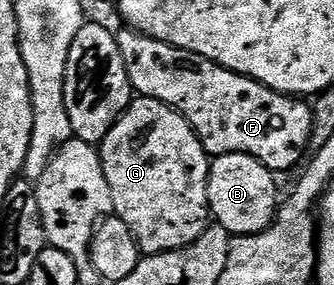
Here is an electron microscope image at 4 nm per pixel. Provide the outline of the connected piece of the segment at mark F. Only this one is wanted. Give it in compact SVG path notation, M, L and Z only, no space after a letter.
M122 28L122 31L117 31L116 37L133 93L143 98L160 100L180 112L180 116L184 116L184 120L188 120L196 132L200 144L211 159L225 154L247 154L263 162L270 170L281 172L292 169L298 161L301 163L307 157L313 128L313 109L309 101L270 90L256 80L232 72L204 56L169 46L138 30Z

